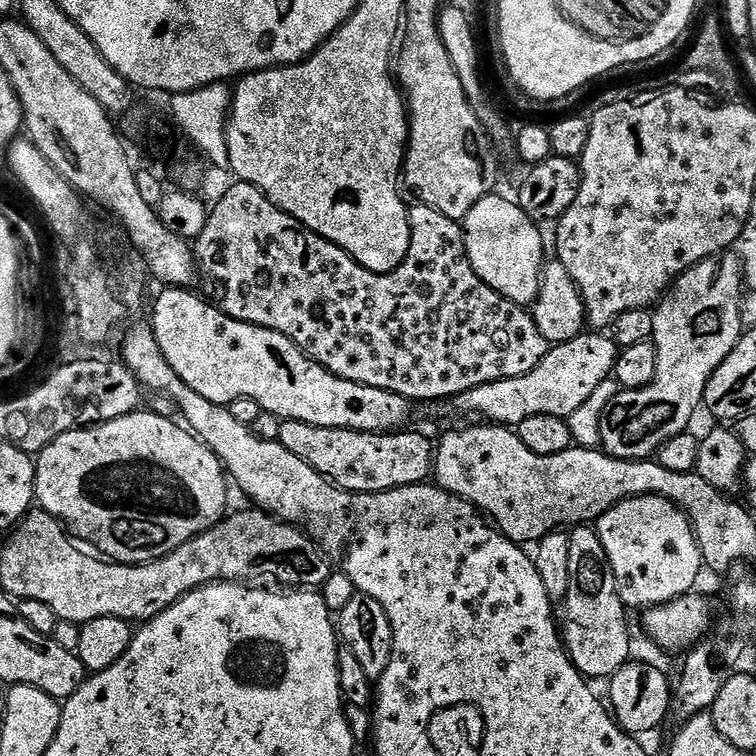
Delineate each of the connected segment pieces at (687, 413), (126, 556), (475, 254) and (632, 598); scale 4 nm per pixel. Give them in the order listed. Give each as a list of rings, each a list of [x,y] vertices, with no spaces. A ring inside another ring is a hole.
[[[721,254],[712,256],[709,260],[698,262],[690,270],[686,270],[676,279],[675,284],[668,289],[666,295],[659,301],[658,307],[654,312],[654,334],[652,340],[658,350],[658,374],[654,374],[654,382],[650,382],[648,388],[642,390],[634,390],[633,392],[617,391],[616,396],[612,400],[612,405],[606,410],[606,414],[602,418],[602,434],[600,442],[603,451],[609,456],[618,458],[619,460],[650,460],[659,453],[660,448],[666,442],[670,442],[670,438],[674,438],[678,434],[689,431],[692,419],[696,416],[696,411],[701,411],[704,402],[704,391],[710,382],[710,378],[714,374],[714,370],[718,370],[718,366],[722,366],[722,362],[730,354],[730,350],[734,350],[734,346],[738,346],[741,336],[744,335],[746,327],[742,322],[742,304],[746,295],[746,283],[744,279],[744,270],[741,267],[741,261],[736,254]]]
[[[141,410],[132,412],[129,416],[114,418],[105,424],[93,424],[90,428],[73,428],[71,432],[54,438],[54,442],[50,442],[50,446],[42,449],[34,460],[36,465],[35,503],[43,511],[50,513],[55,520],[59,520],[77,541],[85,540],[85,542],[80,542],[85,545],[93,544],[97,548],[93,549],[109,561],[117,564],[149,564],[152,560],[161,560],[162,557],[178,550],[178,546],[182,546],[187,540],[193,540],[206,530],[216,527],[229,511],[228,488],[230,489],[230,480],[224,471],[224,465],[199,438],[192,435],[187,427],[177,424],[172,420],[167,420],[164,416],[159,416],[156,412]]]
[[[489,194],[466,214],[462,222],[466,238],[466,254],[474,274],[486,282],[502,298],[521,306],[531,306],[540,292],[540,272],[544,269],[544,236],[540,233],[541,225],[529,218],[520,209],[515,199],[507,200],[504,196]]]
[[[643,496],[633,500],[623,500],[614,506],[600,519],[595,521],[594,527],[600,536],[602,546],[606,550],[608,565],[616,579],[616,589],[622,598],[625,609],[640,608],[647,610],[656,608],[659,604],[669,604],[679,596],[689,595],[696,584],[696,579],[702,573],[700,547],[696,535],[692,533],[692,524],[688,517],[676,505],[663,500],[660,496]]]

